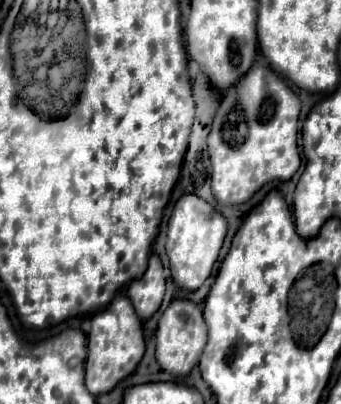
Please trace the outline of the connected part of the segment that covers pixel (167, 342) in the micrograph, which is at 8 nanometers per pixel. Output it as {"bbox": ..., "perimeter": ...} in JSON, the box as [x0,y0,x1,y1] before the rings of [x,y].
{"bbox":[155,300,207,376],"perimeter":[[[173,300],[171,306],[163,312],[159,320],[159,328],[155,332],[155,358],[161,366],[161,370],[173,374],[173,376],[189,376],[193,366],[199,362],[199,356],[203,352],[203,346],[207,342],[207,326],[203,320],[203,310],[199,304],[189,300]]]}

